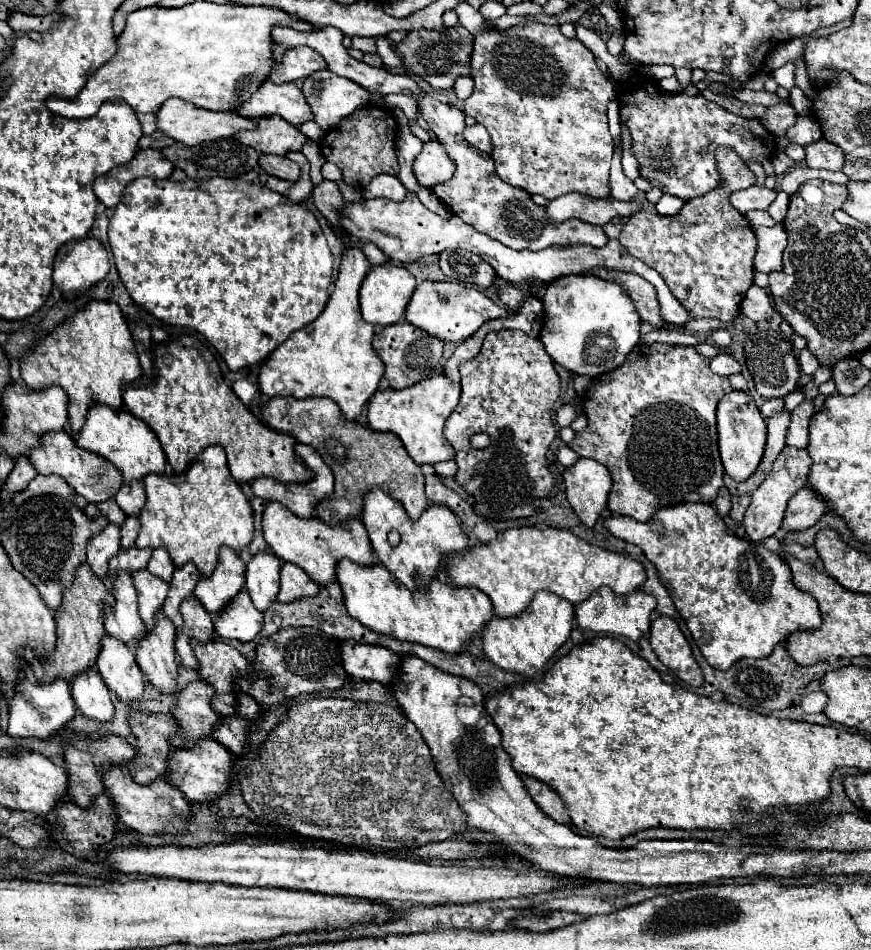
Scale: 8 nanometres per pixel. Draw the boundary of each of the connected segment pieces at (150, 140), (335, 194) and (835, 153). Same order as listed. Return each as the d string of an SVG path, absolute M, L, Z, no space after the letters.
M155 130L151 136L143 136L139 140L139 148L157 148L157 150L163 150L163 148L167 148L171 144L173 144L173 140L169 136L165 136L165 134L161 134L159 130Z
M323 180L313 188L313 202L319 208L319 212L329 220L331 228L339 228L339 206L343 206L341 190L335 182Z
M821 138L815 144L807 144L805 146L805 162L809 168L825 168L825 170L841 170L845 156L843 150L831 142L827 142L825 138Z

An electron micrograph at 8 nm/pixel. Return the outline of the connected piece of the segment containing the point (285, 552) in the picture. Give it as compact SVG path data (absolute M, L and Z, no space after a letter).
M269 502L263 512L263 534L265 534L265 540L271 548L271 552L279 560L297 564L319 586L337 582L337 562L341 562L343 558L347 558L359 566L373 566L377 562L363 522L353 520L353 518L339 526L327 526L319 518L303 520L303 518L291 514L285 506Z

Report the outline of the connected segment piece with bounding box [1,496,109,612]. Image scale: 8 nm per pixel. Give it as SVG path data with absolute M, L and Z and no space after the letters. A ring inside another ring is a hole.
M37 496L25 502L13 524L1 534L1 544L13 564L41 594L45 604L57 612L63 602L63 590L73 584L75 572L87 562L87 542L109 522L105 518L89 520L73 502L59 496Z

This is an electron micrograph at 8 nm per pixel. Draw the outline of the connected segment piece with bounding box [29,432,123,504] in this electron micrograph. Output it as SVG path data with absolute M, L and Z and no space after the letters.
M55 432L43 436L43 446L33 450L29 456L31 464L39 474L57 474L61 476L79 496L83 496L89 504L101 504L109 498L113 498L119 488L123 486L123 478L111 462L103 462L97 454L87 454L87 450L79 450L79 446L73 442L73 438L67 432Z

